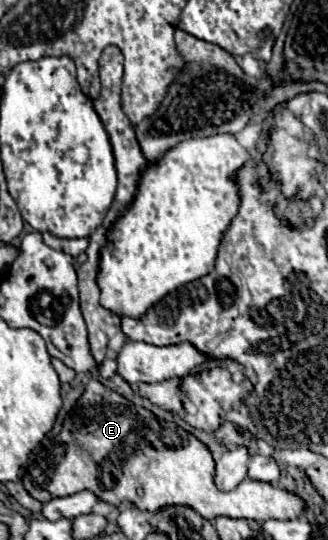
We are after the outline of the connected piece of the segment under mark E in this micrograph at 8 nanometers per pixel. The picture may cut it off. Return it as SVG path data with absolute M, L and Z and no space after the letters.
M94 378L64 420L56 442L68 442L68 446L96 446L96 450L92 450L92 462L88 462L84 474L80 474L80 486L88 486L102 502L116 508L128 502L138 510L156 514L156 510L164 506L188 506L210 522L218 516L256 522L268 518L286 520L300 516L304 510L304 502L296 494L250 478L242 480L236 490L220 492L214 486L212 454L200 440L174 424L172 430L160 426L150 410L134 406Z

